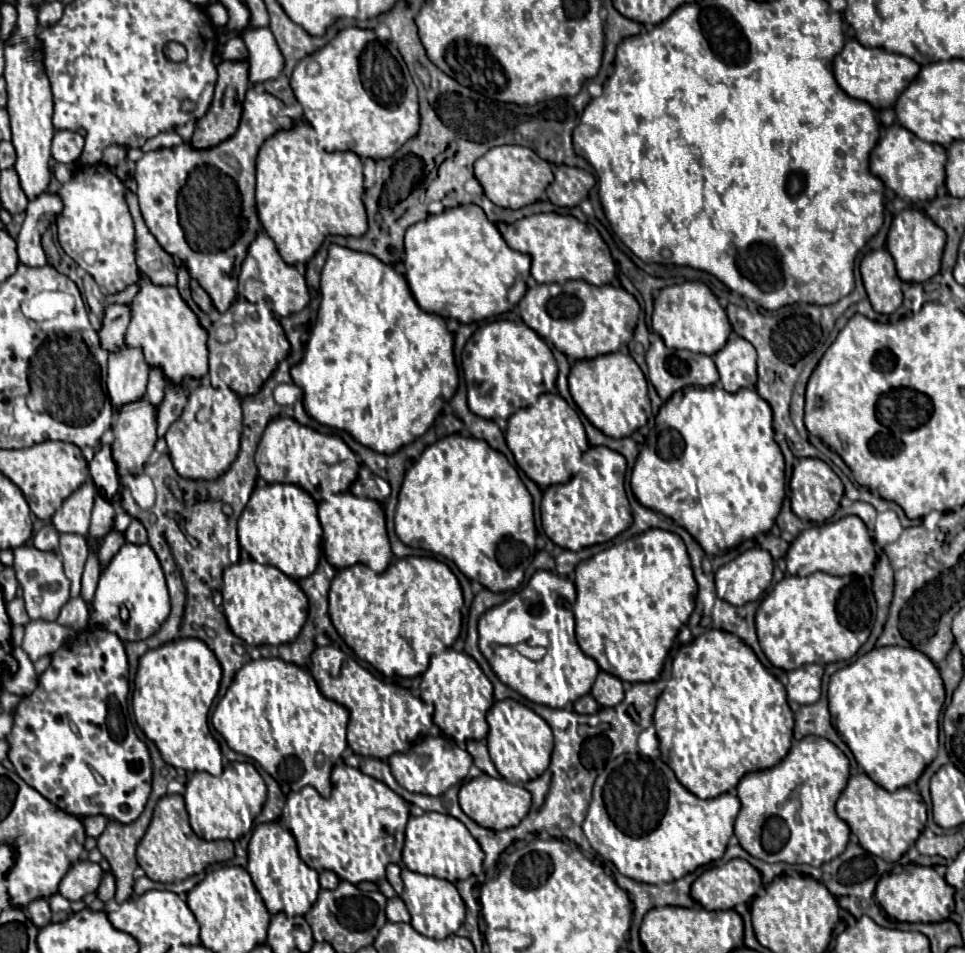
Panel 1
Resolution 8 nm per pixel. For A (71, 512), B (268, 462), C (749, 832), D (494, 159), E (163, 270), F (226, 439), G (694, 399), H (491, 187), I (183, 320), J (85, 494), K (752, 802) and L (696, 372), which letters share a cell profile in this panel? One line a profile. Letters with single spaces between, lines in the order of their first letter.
A J
B
C K
D H
E
F
G
I
L

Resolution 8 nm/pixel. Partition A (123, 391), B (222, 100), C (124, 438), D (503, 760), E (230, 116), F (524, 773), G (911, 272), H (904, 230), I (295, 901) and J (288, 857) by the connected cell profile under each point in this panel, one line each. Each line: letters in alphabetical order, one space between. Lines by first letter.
A
B E
C
D F
G H
I J

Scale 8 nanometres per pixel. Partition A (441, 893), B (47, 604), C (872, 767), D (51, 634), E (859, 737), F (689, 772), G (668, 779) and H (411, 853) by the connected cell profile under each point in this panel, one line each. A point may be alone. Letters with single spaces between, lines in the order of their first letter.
A
B
C E
D
F
G
H

